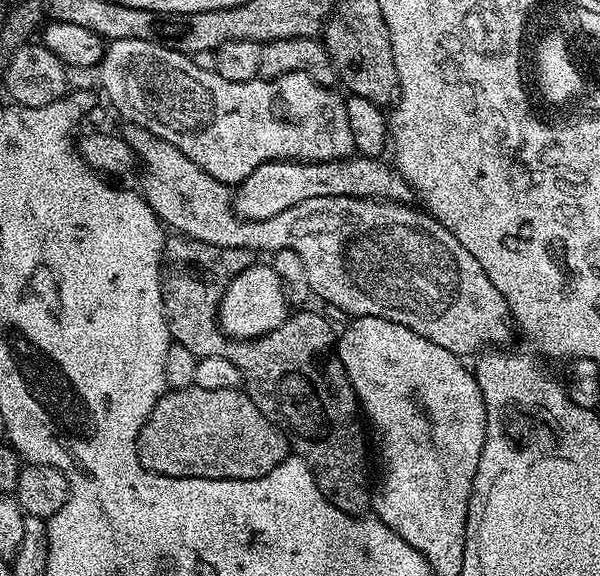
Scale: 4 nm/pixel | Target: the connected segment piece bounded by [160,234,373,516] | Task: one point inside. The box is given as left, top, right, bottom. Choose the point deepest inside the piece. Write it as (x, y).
(293, 374)

